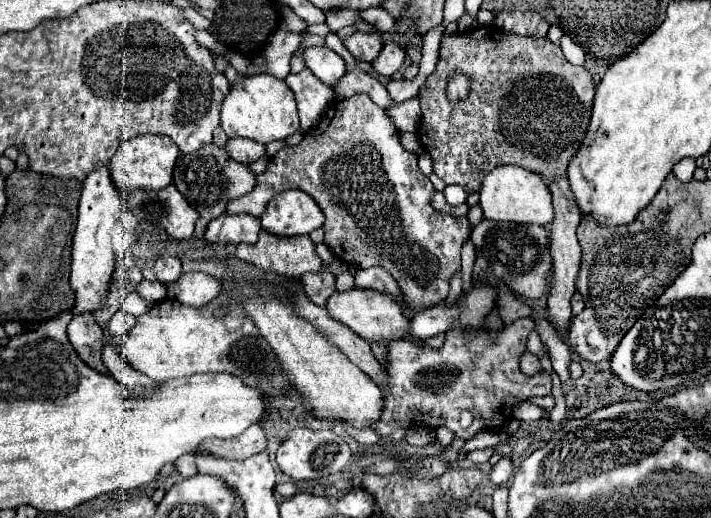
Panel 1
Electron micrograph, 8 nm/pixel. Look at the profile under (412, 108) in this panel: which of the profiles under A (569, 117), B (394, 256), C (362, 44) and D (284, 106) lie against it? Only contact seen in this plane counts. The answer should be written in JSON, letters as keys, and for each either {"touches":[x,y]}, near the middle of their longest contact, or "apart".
{"A":{"touches":[419,112]},"B":{"touches":[392,121]},"C":"apart","D":"apart"}

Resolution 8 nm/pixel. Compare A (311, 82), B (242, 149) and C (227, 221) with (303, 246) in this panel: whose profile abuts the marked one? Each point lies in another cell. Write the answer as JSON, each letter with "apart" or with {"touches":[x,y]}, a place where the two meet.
{"A":"apart","B":"apart","C":{"touches":[250,243]}}

